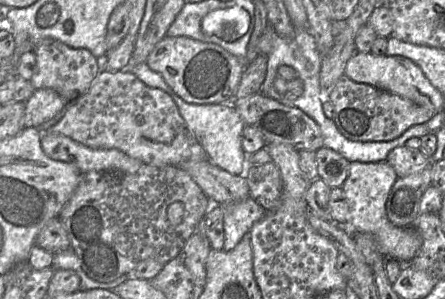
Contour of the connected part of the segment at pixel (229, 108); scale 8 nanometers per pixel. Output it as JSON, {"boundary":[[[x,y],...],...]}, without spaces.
{"boundary":[[[146,62],[136,65],[132,71],[147,86],[161,89],[173,99],[187,128],[203,147],[213,164],[232,175],[246,177],[246,171],[250,167],[249,156],[244,152],[241,143],[242,131],[246,124],[232,104],[188,103],[169,87],[159,73],[151,70]]]}

